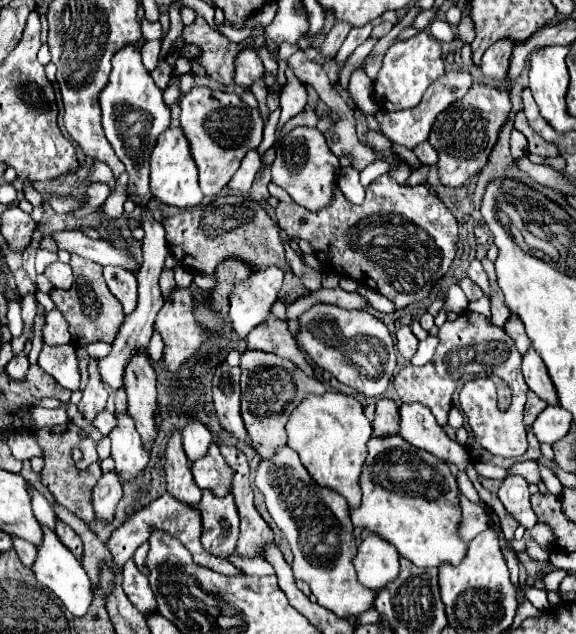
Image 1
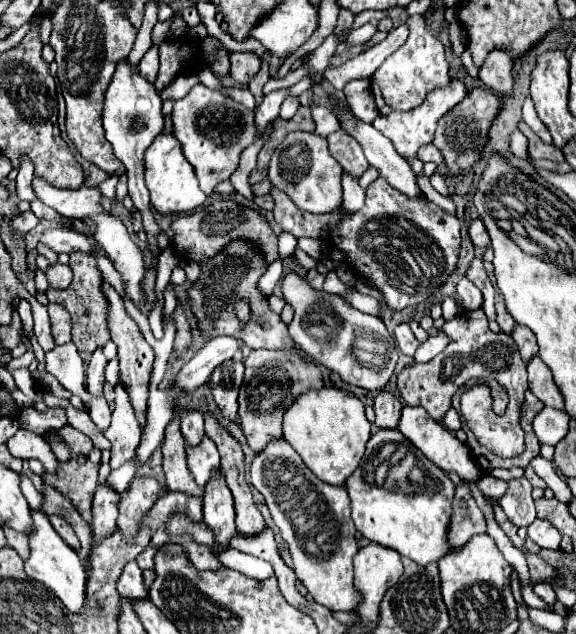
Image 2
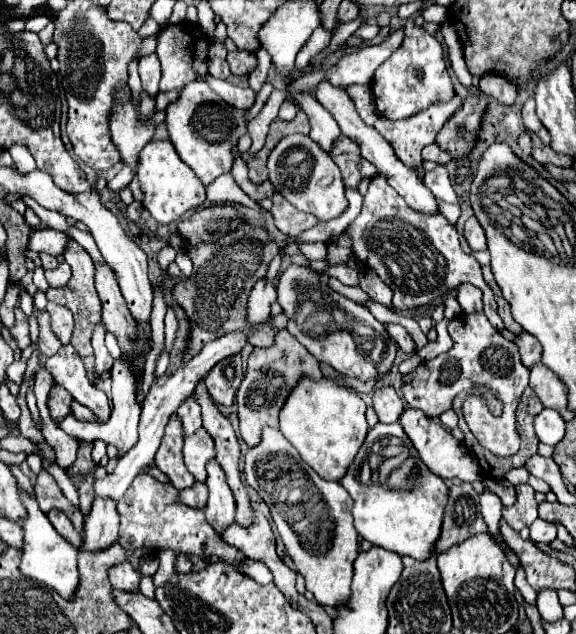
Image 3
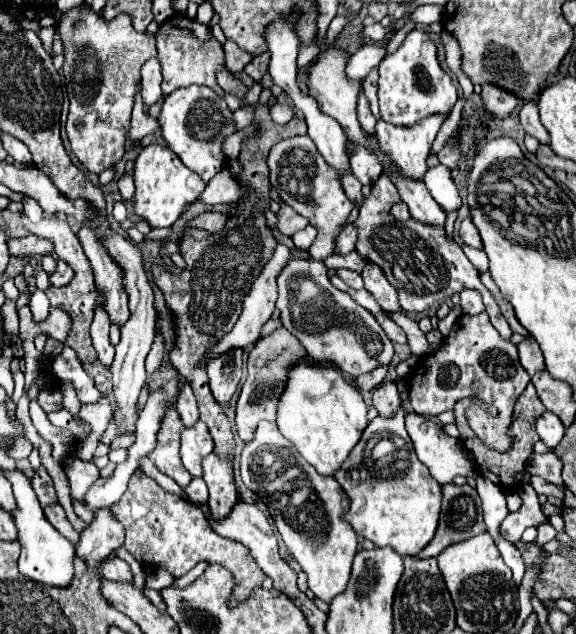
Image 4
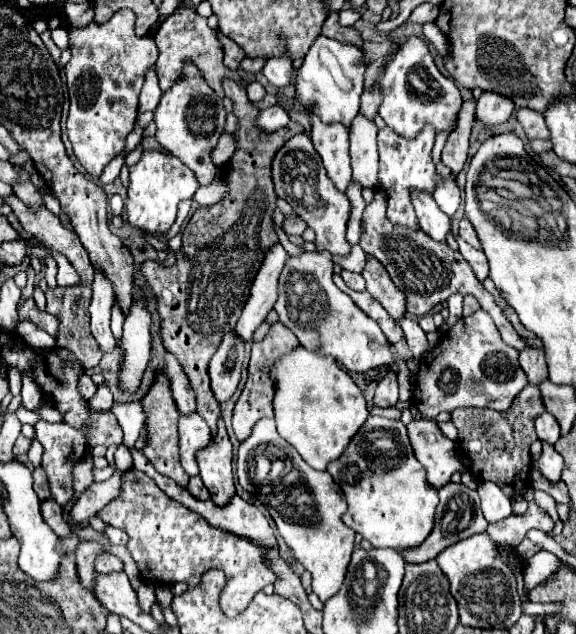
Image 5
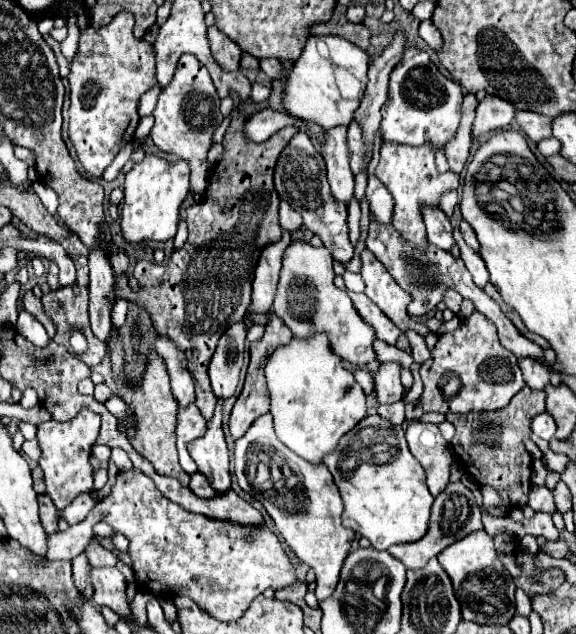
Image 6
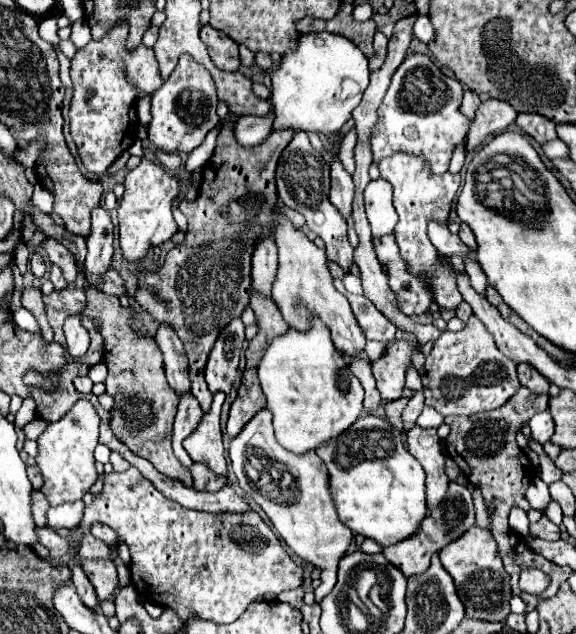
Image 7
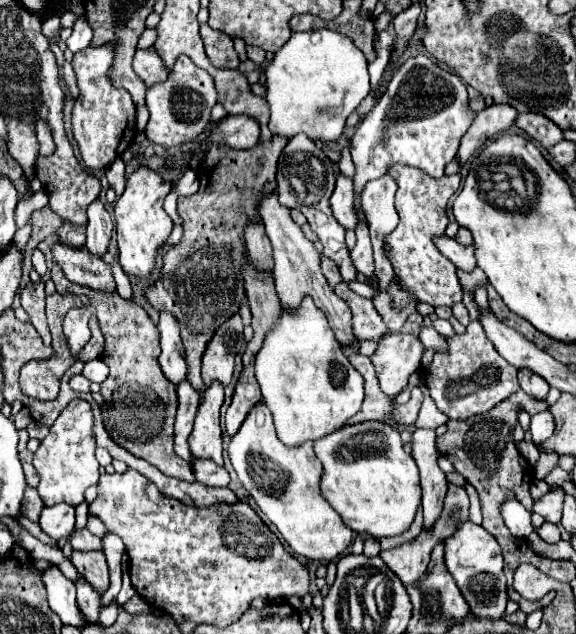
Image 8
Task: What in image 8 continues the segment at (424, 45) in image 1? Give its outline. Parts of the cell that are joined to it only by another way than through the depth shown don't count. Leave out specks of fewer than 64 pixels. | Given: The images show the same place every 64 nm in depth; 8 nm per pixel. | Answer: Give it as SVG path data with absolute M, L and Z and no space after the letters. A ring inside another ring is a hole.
M424 54L408 58L394 72L386 92L374 106L374 112L358 124L352 136L350 146L356 164L356 192L364 190L368 180L384 176L394 162L412 164L430 176L442 176L446 164L456 156L456 148L474 122L474 116L476 114L468 108L466 86L456 74L442 70Z

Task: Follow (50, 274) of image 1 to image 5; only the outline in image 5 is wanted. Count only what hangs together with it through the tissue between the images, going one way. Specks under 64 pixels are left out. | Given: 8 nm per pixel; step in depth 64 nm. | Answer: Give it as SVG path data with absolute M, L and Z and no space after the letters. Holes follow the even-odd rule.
M52 250L52 256L58 262L58 278L56 278L58 286L72 286L72 284L76 284L78 282L78 272L74 270L74 266L62 254L58 254L54 250Z

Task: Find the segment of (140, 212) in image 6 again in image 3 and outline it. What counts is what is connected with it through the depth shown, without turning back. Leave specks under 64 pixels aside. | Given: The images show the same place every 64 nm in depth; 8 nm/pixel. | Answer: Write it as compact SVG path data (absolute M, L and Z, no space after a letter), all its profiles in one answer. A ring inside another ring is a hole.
M152 140L144 150L140 152L138 162L138 178L140 188L144 192L144 208L150 210L150 214L160 222L168 224L178 220L184 212L194 210L206 202L206 190L198 176L180 160L176 148L172 148L170 140Z

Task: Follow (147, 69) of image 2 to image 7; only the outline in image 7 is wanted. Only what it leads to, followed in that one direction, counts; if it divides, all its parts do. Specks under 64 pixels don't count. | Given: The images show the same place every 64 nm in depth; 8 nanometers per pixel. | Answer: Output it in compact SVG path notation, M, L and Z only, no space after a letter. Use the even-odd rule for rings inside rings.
M146 94L138 100L138 106L136 106L138 120L140 120L142 126L146 126L150 122L150 100L152 100L152 94Z

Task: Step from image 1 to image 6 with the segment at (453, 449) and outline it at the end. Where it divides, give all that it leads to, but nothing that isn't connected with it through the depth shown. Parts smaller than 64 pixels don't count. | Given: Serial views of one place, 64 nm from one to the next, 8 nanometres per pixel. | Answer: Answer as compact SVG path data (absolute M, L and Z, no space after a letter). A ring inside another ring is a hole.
M410 422L406 430L406 440L414 458L426 470L426 484L432 496L438 496L450 478L450 466L454 464L454 456L450 444L442 438L436 424L426 422Z

